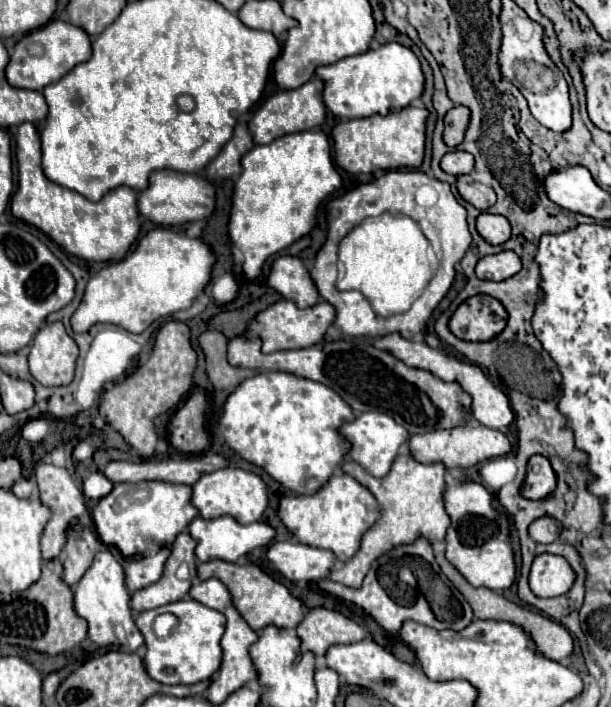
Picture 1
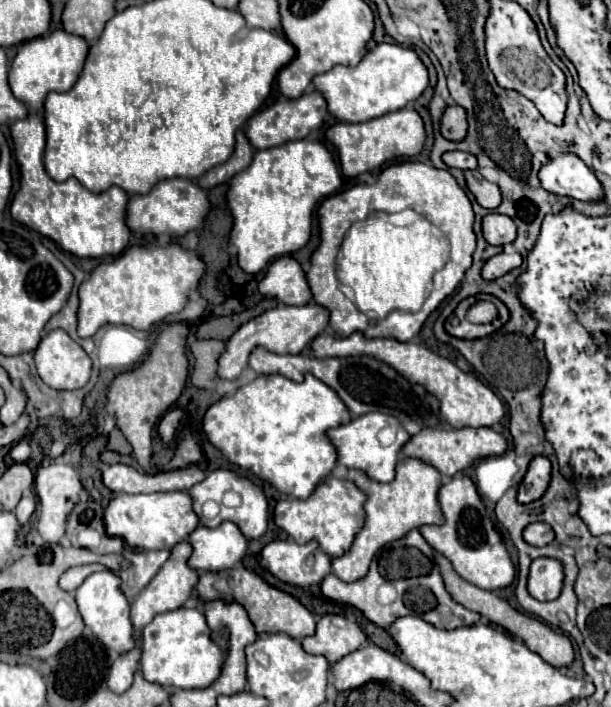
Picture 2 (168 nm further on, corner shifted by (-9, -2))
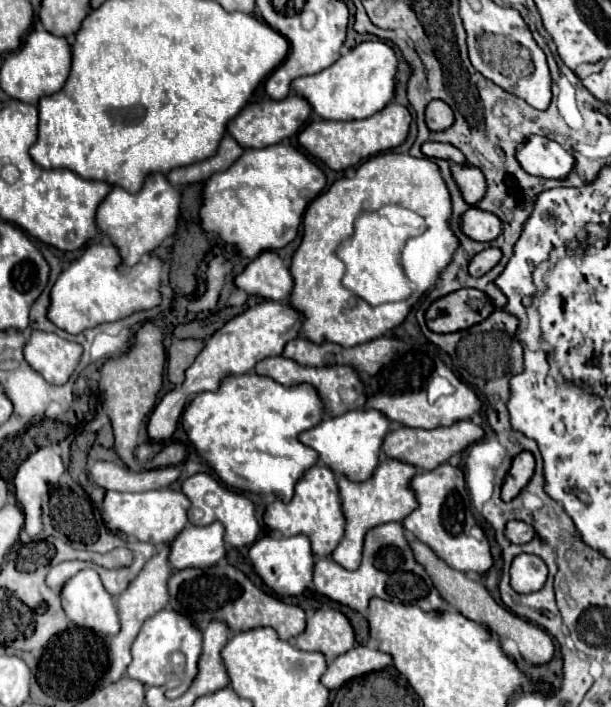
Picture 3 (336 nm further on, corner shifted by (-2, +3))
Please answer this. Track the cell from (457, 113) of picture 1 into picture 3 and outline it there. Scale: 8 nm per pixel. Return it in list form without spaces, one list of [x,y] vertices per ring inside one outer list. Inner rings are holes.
[[[433,100],[433,102],[429,102],[429,106],[427,106],[425,122],[427,122],[427,128],[433,130],[433,132],[447,130],[447,128],[453,124],[453,110],[451,110],[445,102]]]

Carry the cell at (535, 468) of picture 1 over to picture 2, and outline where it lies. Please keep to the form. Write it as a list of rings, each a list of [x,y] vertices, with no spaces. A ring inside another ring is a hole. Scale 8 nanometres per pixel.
[[[534,457],[528,473],[518,487],[518,503],[532,503],[540,499],[550,483],[550,461],[546,457]]]

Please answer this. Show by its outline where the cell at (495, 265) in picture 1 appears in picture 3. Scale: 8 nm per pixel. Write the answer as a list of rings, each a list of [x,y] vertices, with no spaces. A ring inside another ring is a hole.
[[[487,248],[487,250],[479,252],[479,254],[471,260],[471,264],[469,264],[469,274],[475,276],[475,278],[487,274],[493,266],[497,266],[497,262],[501,260],[501,256],[503,256],[503,252],[501,252],[499,248]]]

